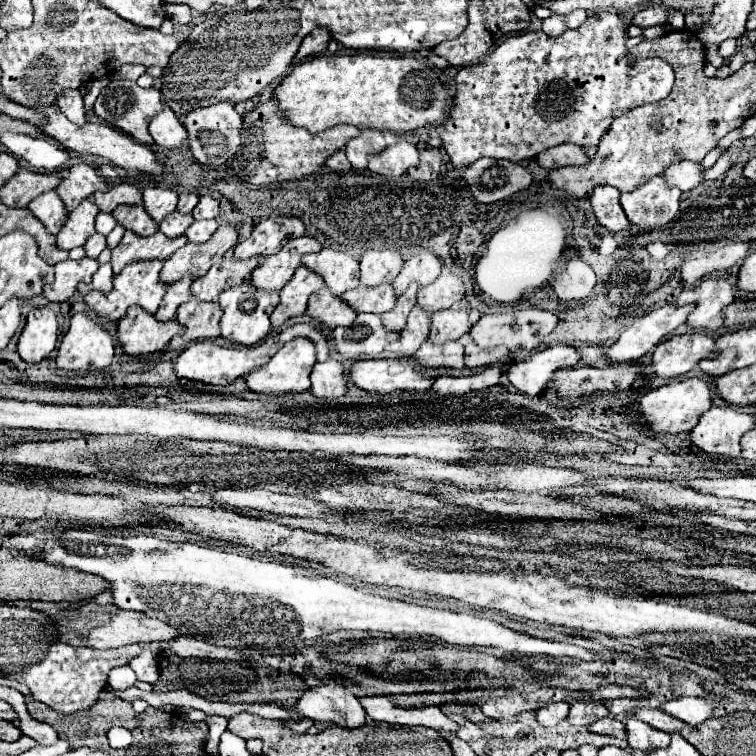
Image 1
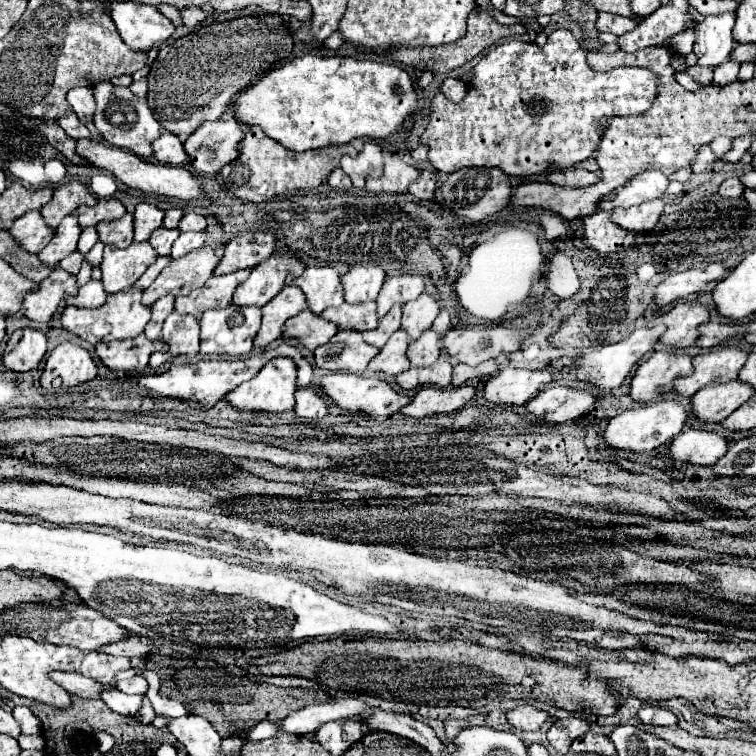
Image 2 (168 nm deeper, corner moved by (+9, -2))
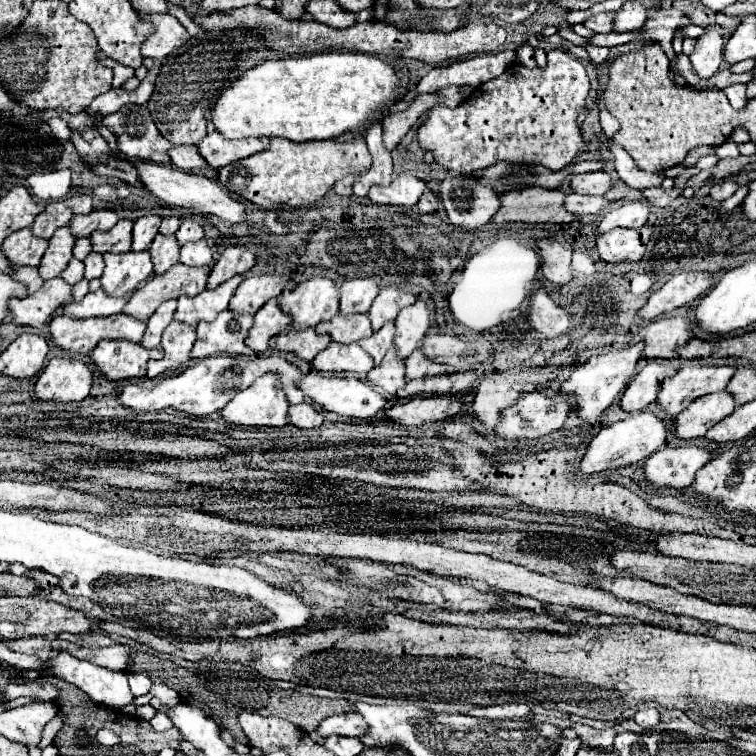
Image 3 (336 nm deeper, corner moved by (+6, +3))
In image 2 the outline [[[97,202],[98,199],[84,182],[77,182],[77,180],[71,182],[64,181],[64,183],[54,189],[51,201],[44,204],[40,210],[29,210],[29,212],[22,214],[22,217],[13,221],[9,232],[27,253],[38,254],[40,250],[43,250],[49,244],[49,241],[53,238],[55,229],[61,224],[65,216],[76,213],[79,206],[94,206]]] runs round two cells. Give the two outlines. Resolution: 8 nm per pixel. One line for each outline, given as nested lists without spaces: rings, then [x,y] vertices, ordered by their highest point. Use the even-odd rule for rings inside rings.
[[[77,180],[60,184],[53,191],[51,201],[40,208],[44,222],[56,229],[65,216],[76,213],[79,206],[94,206],[98,199],[84,182]]]
[[[35,209],[14,220],[9,232],[27,253],[38,254],[49,244],[55,229],[51,229],[51,226],[44,222],[40,210]]]

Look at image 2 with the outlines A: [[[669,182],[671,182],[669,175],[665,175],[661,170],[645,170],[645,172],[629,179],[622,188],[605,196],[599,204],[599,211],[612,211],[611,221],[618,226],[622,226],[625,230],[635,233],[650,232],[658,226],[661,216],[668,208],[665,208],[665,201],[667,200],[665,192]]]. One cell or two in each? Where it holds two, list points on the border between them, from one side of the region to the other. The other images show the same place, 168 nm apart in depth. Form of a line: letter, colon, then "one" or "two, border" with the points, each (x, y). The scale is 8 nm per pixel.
A: two, border (664, 197), (656, 197), (630, 206), (617, 206), (612, 211)

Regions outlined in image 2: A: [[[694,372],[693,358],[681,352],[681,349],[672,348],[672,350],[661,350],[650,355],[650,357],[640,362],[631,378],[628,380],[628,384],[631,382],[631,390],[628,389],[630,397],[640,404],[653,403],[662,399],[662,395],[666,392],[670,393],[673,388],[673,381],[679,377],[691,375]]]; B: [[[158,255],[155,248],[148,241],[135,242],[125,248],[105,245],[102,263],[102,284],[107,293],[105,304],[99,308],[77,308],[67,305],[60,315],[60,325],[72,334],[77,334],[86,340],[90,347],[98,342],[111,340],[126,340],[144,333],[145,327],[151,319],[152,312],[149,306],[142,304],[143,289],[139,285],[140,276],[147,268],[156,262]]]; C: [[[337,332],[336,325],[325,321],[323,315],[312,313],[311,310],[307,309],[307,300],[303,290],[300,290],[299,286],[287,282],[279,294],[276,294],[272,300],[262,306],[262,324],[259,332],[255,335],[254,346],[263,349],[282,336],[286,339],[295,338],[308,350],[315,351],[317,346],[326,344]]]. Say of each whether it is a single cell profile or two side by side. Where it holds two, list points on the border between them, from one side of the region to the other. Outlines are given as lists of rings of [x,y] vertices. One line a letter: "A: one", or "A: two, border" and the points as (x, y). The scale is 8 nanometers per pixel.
A: one
B: two, border (138, 284), (132, 283), (117, 292), (107, 293)
C: two, border (306, 309), (301, 309), (284, 322), (282, 335)

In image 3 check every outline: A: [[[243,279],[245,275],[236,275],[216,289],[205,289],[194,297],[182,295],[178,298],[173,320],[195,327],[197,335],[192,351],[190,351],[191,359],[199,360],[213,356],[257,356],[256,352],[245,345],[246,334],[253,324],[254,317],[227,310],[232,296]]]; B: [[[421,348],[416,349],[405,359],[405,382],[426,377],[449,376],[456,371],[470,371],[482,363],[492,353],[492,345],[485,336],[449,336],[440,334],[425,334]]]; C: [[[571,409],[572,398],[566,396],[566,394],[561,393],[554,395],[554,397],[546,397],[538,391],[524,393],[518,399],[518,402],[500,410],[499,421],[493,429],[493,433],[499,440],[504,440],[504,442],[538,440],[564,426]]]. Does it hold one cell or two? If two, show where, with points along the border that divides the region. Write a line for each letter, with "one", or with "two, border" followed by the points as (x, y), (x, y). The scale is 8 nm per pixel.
A: two, border (226, 310), (222, 310), (211, 321), (201, 321), (195, 328)
B: two, border (422, 347), (422, 352), (427, 358), (435, 362), (451, 365), (456, 370)
C: one

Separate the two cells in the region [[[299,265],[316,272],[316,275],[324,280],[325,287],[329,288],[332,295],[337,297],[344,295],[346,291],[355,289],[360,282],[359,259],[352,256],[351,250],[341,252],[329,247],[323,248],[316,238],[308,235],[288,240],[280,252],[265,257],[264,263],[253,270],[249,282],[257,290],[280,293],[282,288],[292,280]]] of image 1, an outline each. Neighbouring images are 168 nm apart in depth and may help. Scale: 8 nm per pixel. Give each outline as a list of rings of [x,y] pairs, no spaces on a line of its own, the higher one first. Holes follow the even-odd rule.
[[[299,236],[288,240],[284,248],[265,257],[264,263],[254,269],[249,282],[265,292],[279,292],[292,280],[304,255],[320,252],[322,245],[312,236]]]
[[[321,248],[320,252],[304,255],[301,265],[312,272],[316,272],[324,280],[325,287],[332,291],[332,295],[340,297],[344,292],[358,287],[360,282],[359,259],[352,256],[351,250],[341,252],[332,248]]]

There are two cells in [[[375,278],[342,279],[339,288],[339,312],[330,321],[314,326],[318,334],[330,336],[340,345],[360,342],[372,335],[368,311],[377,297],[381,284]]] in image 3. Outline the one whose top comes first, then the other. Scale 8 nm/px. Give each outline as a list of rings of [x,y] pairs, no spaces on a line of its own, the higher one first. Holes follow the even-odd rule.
[[[378,277],[342,279],[338,284],[340,315],[368,314],[381,287],[377,281]]]
[[[337,313],[330,321],[323,321],[314,326],[318,334],[330,336],[331,342],[340,345],[360,342],[372,335],[372,327],[367,313],[355,315],[340,315]]]

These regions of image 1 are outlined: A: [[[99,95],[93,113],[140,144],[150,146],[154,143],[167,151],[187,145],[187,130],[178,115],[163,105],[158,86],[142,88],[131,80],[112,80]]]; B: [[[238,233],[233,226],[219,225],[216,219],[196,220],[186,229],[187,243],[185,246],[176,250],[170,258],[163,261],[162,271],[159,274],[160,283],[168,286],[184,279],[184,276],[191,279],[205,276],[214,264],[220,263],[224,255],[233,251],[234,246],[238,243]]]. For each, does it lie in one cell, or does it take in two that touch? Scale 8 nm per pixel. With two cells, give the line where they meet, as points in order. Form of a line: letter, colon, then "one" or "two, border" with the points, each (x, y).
A: two, border (163, 105), (162, 109), (148, 124), (148, 133), (154, 142)
B: two, border (219, 225), (205, 241), (201, 243), (187, 243)

